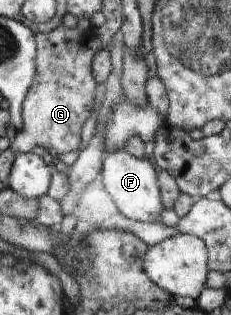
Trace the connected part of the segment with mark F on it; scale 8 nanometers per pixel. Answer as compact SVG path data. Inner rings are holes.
M125 149L106 151L101 172L105 191L111 197L115 208L121 215L137 222L161 222L162 205L161 187L158 186L158 172L150 157L137 159Z

